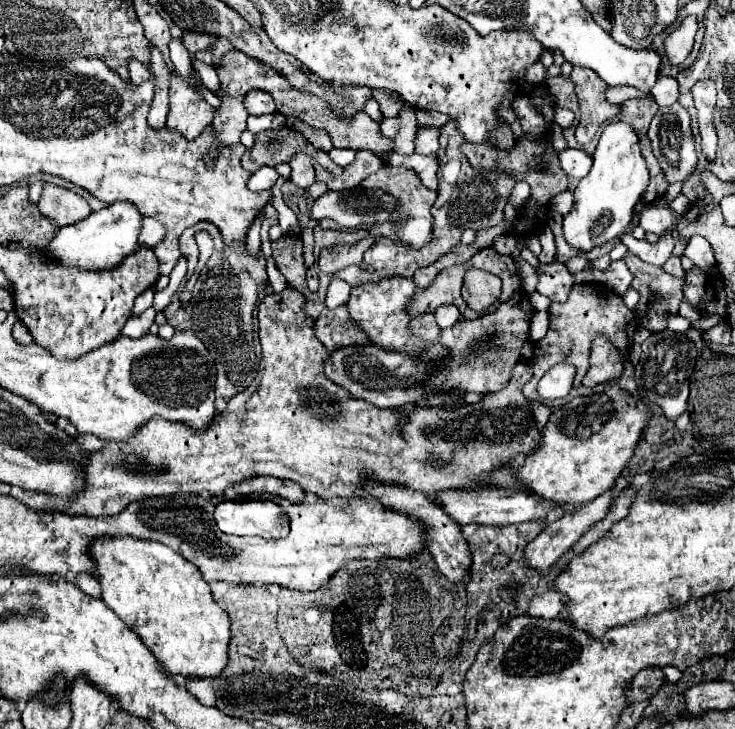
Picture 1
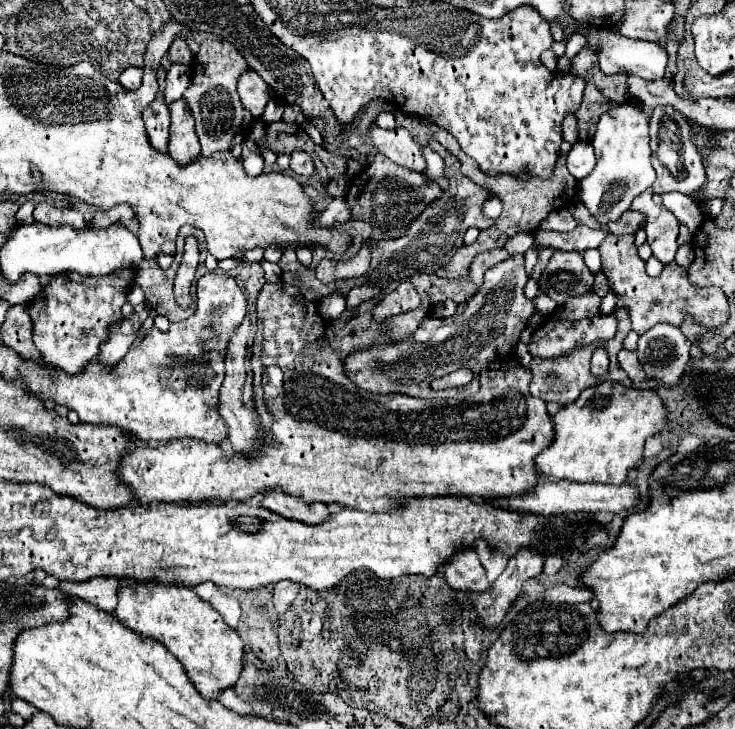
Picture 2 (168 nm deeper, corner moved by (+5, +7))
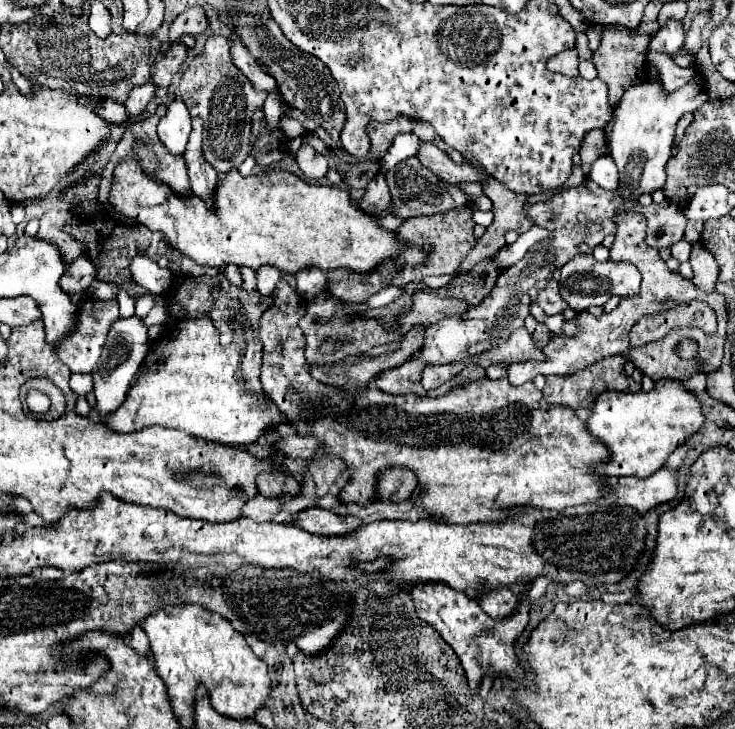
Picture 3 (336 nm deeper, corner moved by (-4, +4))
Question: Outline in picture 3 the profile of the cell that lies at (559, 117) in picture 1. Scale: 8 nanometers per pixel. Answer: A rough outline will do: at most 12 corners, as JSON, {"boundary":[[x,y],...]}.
{"boundary":[[603,129],[583,137],[579,155],[585,175],[593,159],[607,155]]}

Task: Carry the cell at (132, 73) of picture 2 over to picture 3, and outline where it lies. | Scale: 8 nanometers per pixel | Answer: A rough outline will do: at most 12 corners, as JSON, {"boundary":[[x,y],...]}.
{"boundary":[[157,85],[133,87],[125,107],[129,117],[137,117],[147,107]]}

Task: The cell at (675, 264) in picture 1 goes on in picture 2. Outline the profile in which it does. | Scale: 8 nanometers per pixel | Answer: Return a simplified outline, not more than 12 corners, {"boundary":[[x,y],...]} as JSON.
{"boundary":[[652,190],[632,202],[648,218],[648,244],[664,264],[678,250],[676,216],[652,202]]}

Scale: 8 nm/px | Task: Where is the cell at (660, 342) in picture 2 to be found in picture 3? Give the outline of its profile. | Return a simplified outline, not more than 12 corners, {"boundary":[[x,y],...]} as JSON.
{"boundary":[[683,339],[677,347],[681,359],[697,355],[697,343]]}

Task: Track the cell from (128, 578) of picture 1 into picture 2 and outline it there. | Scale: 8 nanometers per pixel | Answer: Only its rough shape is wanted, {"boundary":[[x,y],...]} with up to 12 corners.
{"boundary":[[134,582],[116,618],[164,644],[206,700],[232,688],[240,636],[192,588]]}

